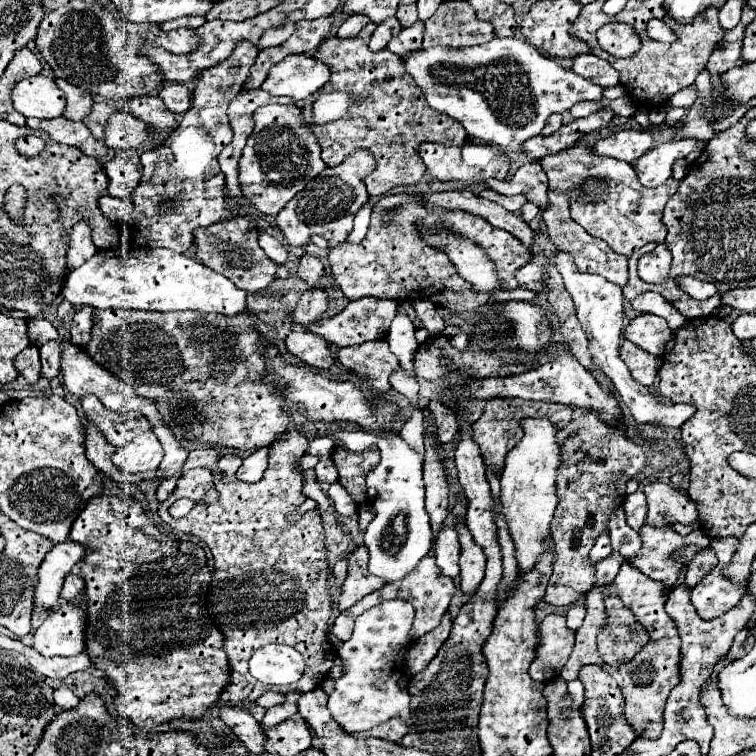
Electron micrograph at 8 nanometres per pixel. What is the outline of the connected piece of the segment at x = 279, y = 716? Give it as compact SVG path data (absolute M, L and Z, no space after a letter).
M289 692L285 704L273 706L273 708L269 708L269 710L265 712L261 726L263 726L263 728L273 728L275 724L285 722L287 718L291 718L291 716L297 712L297 700L299 700L299 696L301 696L301 692Z

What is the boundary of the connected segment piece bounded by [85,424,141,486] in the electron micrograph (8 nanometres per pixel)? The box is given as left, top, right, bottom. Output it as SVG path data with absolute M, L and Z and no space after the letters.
M93 424L87 426L87 436L85 436L85 448L87 448L87 456L89 456L89 462L101 470L105 476L117 480L117 482L125 482L125 484L131 484L131 486L139 486L141 480L137 476L131 476L131 474L125 474L121 472L115 464L113 464L113 452L115 448L111 444L105 444L103 436L97 432L97 428L93 428Z

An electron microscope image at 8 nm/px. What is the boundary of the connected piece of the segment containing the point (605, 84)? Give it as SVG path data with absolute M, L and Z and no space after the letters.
M583 54L583 56L577 56L573 60L573 72L591 80L593 84L599 84L601 88L613 88L613 86L619 86L619 72L607 62L607 60L601 60L593 54Z

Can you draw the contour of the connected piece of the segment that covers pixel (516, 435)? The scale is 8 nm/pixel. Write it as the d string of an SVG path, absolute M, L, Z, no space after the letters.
M521 398L489 400L481 418L471 424L471 436L473 436L475 444L481 448L481 456L487 466L497 468L497 472L503 470L503 462L505 462L507 452L511 448L515 448L523 438L521 422L525 418L547 418L555 424L557 430L563 430L573 420L573 406L557 404L557 402L529 402L529 400L521 400Z

